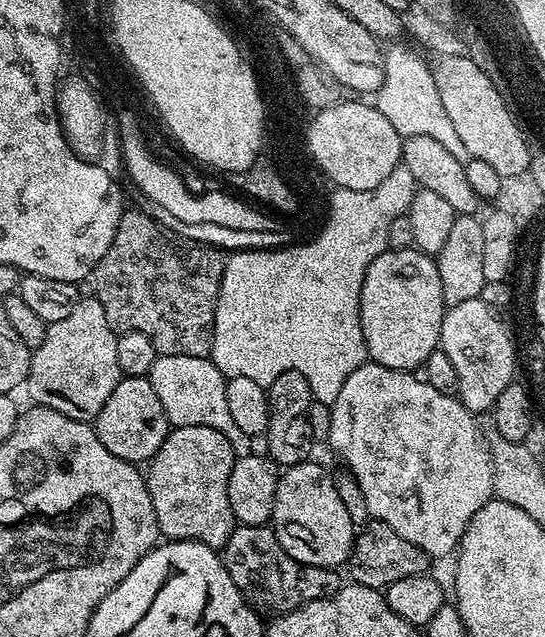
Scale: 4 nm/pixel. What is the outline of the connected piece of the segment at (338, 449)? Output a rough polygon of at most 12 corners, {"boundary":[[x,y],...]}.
{"boundary":[[365,361],[328,443],[371,519],[453,555],[494,493],[454,394]]}

